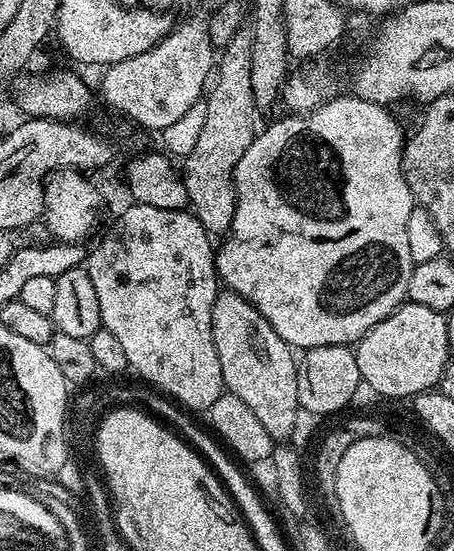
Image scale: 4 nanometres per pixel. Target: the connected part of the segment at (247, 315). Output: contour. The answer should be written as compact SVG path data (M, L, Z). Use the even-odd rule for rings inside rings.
M219 291L216 302L212 306L212 338L216 342L216 358L220 358L220 374L225 391L252 409L252 414L264 425L264 430L276 442L286 442L298 424L300 409L298 406L298 360L289 344L272 330L268 318L260 314L256 306L236 292Z

